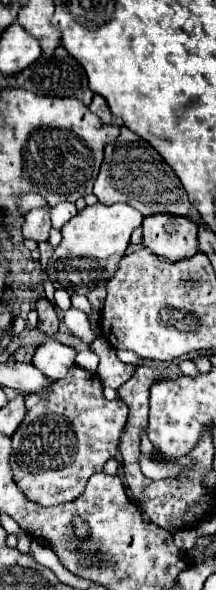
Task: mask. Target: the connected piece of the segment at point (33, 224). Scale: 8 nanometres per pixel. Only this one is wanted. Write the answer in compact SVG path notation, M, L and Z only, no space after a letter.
M47 207L31 209L25 215L25 223L23 223L23 237L25 239L33 239L37 243L47 241L49 239L49 229L51 229L51 217L49 217Z

